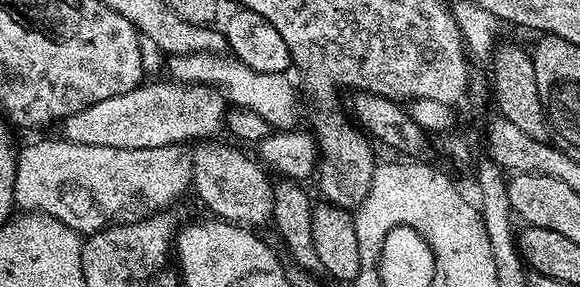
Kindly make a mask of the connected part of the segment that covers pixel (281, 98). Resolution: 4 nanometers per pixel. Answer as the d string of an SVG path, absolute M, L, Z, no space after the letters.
M190 53L173 55L168 60L169 75L182 84L201 83L221 90L226 99L237 108L251 109L269 125L283 131L293 130L298 119L298 93L286 73L260 73L235 58L217 53Z

